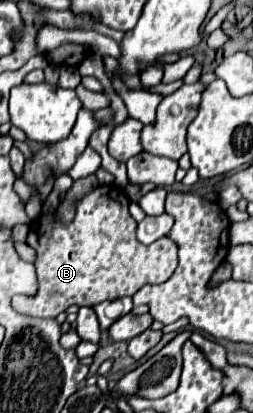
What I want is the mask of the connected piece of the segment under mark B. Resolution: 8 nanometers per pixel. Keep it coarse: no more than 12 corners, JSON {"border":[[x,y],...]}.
{"border":[[99,185],[33,221],[39,291],[23,313],[165,283],[177,245],[143,245],[127,193]]}

